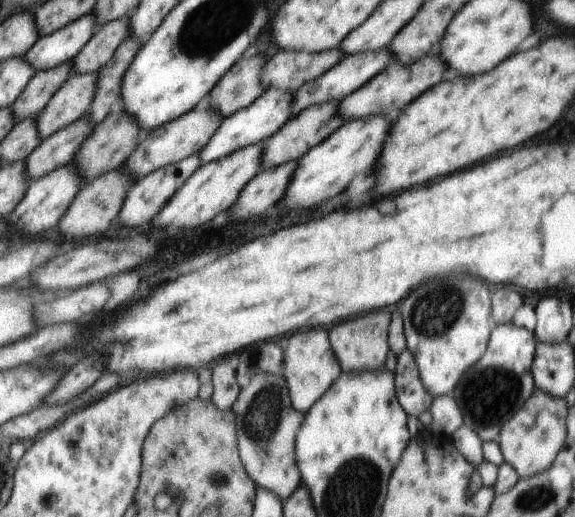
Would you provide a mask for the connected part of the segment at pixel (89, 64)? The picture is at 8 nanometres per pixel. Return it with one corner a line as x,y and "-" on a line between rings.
130,16
98,26
88,43
74,56
73,74
99,71
114,57
117,47
132,34

